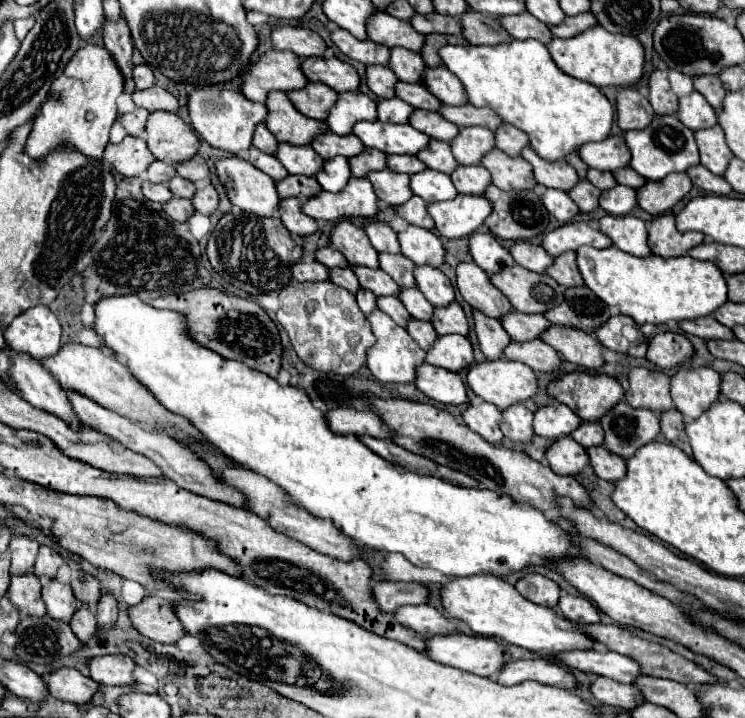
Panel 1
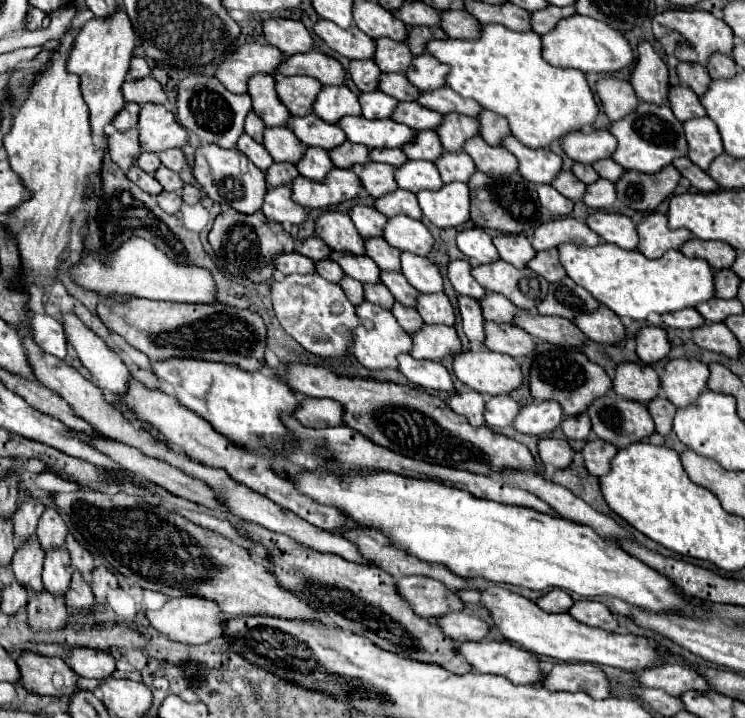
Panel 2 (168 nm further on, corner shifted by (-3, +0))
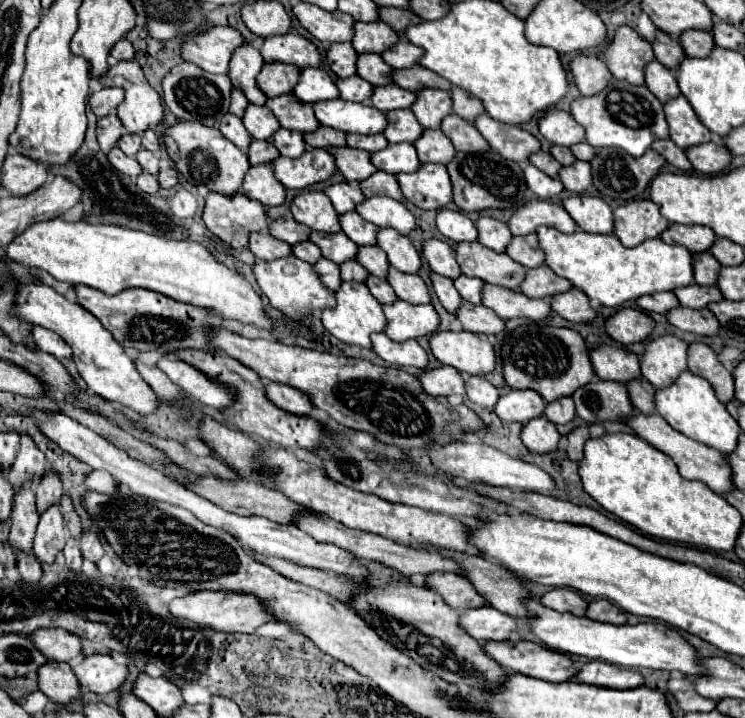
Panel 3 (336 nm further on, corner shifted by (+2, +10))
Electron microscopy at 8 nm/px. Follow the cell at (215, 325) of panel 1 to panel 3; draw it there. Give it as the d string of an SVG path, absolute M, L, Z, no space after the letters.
M74 286L78 304L92 312L102 326L116 336L116 342L126 350L156 350L160 354L170 354L180 348L196 348L196 350L212 350L208 346L208 310L198 310L188 304L180 304L164 294L146 290L146 288L128 288L116 296L104 294L100 290L92 290L90 286Z

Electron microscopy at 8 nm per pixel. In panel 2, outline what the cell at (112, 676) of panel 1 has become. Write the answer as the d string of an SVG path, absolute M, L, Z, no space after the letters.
M73 648L69 652L67 664L75 668L75 672L83 678L97 678L105 680L115 672L115 658L101 652L101 650L89 650L89 648Z

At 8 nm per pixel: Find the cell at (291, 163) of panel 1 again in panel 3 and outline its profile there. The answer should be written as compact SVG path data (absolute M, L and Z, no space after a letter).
M248 104L242 116L242 122L244 122L244 128L250 132L250 136L256 140L272 140L272 134L280 128L272 110L256 104Z

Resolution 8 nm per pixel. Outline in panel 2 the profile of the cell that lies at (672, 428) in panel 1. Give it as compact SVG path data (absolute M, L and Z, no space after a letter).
M663 394L659 396L659 400L653 400L653 404L647 404L647 408L655 422L655 430L661 436L667 436L673 430L673 416L675 416L677 408L669 400L665 400Z

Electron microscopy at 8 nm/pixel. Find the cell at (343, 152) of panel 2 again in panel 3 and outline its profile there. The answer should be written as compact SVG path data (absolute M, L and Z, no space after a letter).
M320 126L314 132L304 134L304 142L312 148L330 148L330 146L344 146L346 134L340 130L332 130L328 126Z

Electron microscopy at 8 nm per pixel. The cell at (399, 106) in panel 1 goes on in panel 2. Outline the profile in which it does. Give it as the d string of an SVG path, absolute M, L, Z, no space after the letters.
M377 90L377 92L369 92L369 94L361 94L361 108L363 108L363 116L365 118L391 118L393 110L397 108L397 100L393 100L389 94Z

